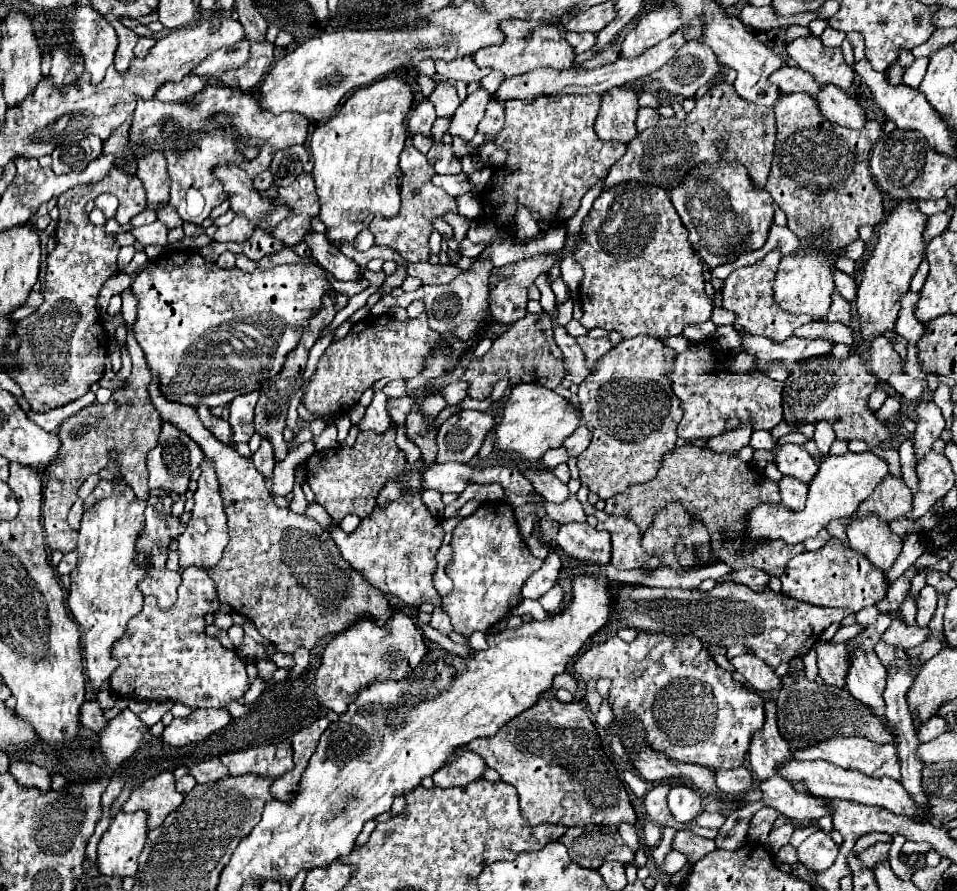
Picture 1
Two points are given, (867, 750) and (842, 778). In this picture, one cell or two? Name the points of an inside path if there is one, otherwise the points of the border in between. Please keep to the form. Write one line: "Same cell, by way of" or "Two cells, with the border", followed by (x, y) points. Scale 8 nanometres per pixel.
Two cells, with the border (807, 761), (826, 761), (826, 764), (833, 764), (838, 768), (853, 770), (854, 772), (861, 772), (869, 777), (877, 779), (890, 777), (895, 779)

